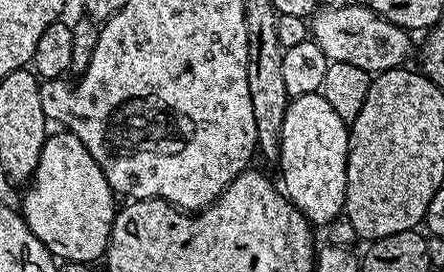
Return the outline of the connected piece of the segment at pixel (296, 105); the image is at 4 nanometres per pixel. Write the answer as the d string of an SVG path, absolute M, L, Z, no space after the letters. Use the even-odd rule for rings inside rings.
M310 93L288 100L285 121L281 123L279 160L277 168L283 176L281 189L286 197L303 212L303 216L315 227L326 227L344 212L347 203L347 152L349 151L349 125L325 103L323 94Z

